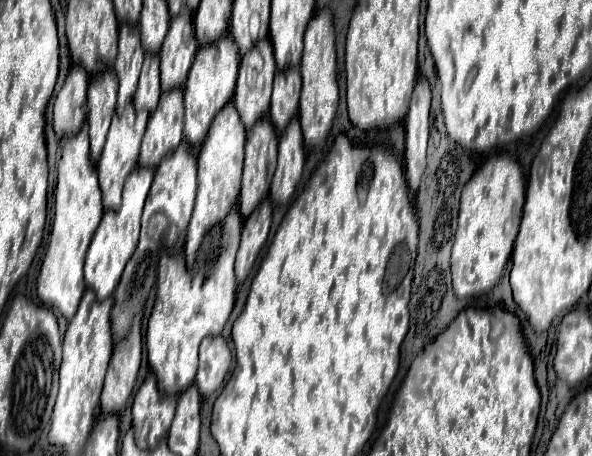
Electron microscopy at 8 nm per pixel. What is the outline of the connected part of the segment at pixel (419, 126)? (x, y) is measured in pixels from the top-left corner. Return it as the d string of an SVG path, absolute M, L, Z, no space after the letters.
M418 78L414 98L404 122L406 128L406 178L412 192L418 192L426 170L426 146L430 136L430 86L426 78Z

